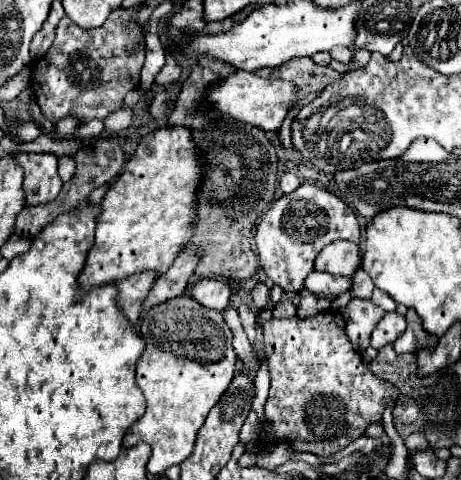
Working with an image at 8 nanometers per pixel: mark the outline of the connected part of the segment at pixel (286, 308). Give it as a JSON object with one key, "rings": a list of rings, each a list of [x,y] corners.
{"rings":[[[280,301],[278,305],[274,305],[272,315],[274,315],[276,319],[282,319],[282,317],[292,317],[292,315],[296,315],[296,307],[292,305],[292,301]]]}

